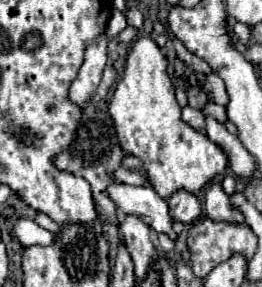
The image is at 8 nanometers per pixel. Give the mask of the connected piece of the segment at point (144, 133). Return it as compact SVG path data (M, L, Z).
M150 35L140 37L132 45L124 77L116 85L108 111L114 119L122 149L144 161L152 187L164 199L178 189L198 193L228 167L228 153L220 145L212 143L204 133L182 121L182 109L176 103L174 83L168 75L168 59Z

